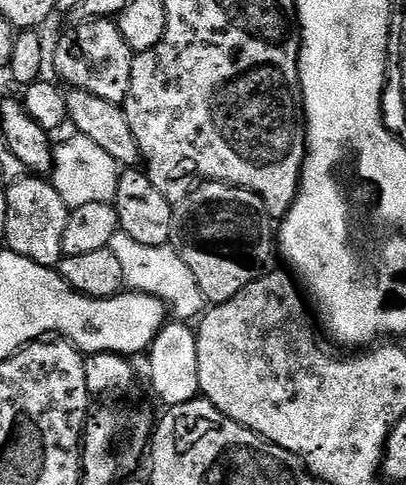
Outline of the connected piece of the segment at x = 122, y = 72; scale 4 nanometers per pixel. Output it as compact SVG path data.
M95 18L71 27L54 50L54 70L59 74L57 77L67 87L90 92L100 100L125 103L128 84L132 84L132 60L135 51L124 40L117 21Z

